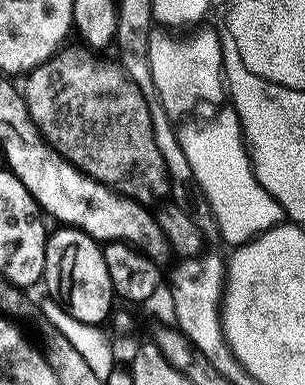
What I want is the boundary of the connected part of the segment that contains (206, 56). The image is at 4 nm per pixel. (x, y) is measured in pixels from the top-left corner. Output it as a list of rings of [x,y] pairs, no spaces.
[[[155,27],[151,38],[145,42],[151,85],[167,116],[171,119],[183,117],[202,101],[207,105],[218,106],[218,101],[225,97],[223,48],[219,45],[218,32],[211,28],[203,29],[192,37],[170,37],[169,34]]]

